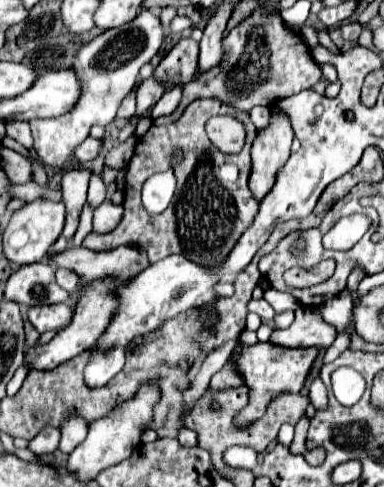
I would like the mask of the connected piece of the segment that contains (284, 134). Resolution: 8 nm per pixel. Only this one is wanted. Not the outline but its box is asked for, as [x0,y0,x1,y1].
[249,114,293,200]

